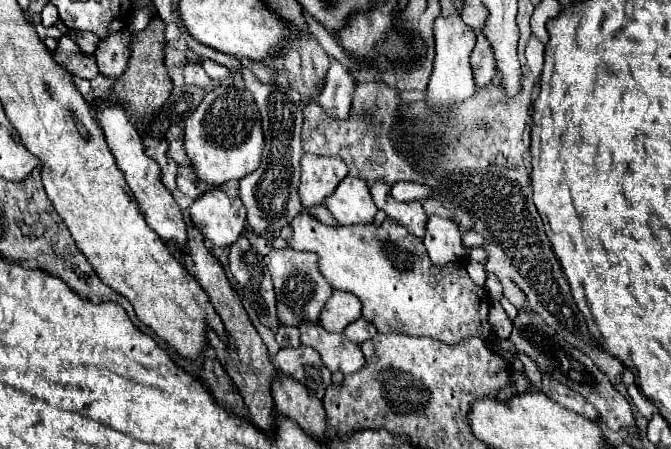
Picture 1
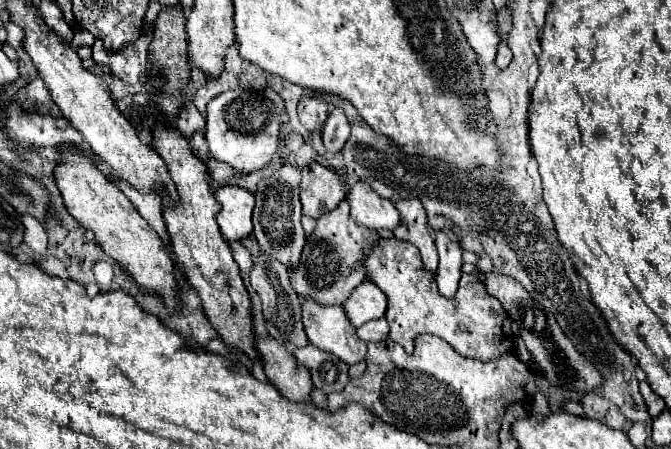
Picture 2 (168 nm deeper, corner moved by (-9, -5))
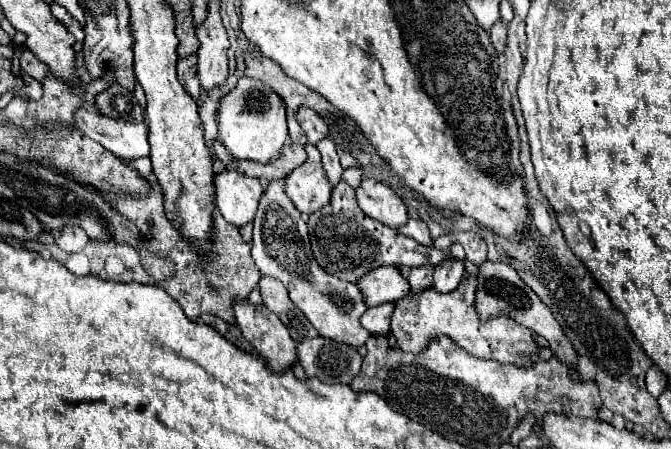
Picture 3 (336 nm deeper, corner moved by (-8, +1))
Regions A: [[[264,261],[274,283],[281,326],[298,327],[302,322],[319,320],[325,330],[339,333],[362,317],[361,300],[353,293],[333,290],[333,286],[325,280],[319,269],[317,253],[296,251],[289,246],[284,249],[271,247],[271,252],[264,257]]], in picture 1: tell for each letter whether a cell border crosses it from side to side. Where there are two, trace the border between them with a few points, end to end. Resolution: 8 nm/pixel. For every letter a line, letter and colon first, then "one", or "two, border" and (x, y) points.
A: two, border (334, 290), (322, 306), (318, 316), (319, 319)

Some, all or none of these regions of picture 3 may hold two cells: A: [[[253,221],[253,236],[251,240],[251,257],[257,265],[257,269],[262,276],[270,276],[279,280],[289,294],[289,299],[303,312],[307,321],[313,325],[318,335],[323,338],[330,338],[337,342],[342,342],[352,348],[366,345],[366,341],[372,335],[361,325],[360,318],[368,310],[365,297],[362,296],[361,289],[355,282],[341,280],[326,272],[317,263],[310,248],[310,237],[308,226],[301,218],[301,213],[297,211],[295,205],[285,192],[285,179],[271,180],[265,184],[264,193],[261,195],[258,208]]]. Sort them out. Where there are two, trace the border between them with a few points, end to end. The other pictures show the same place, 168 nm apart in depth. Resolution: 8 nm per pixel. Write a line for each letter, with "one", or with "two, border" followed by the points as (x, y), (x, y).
A: one

